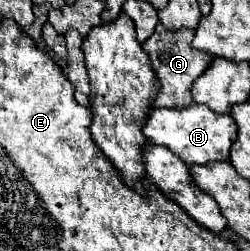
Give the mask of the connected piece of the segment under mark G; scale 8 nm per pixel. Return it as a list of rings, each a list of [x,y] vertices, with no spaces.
[[[158,23],[156,29],[154,29],[154,35],[144,41],[142,47],[148,53],[150,63],[154,67],[154,73],[156,73],[156,79],[160,83],[160,89],[158,89],[158,95],[156,95],[156,101],[154,101],[156,107],[180,107],[182,109],[184,105],[192,103],[190,87],[192,87],[194,79],[198,75],[202,75],[204,69],[212,61],[212,55],[208,55],[204,51],[198,51],[190,45],[192,35],[194,35],[192,29],[168,31],[162,23]]]

